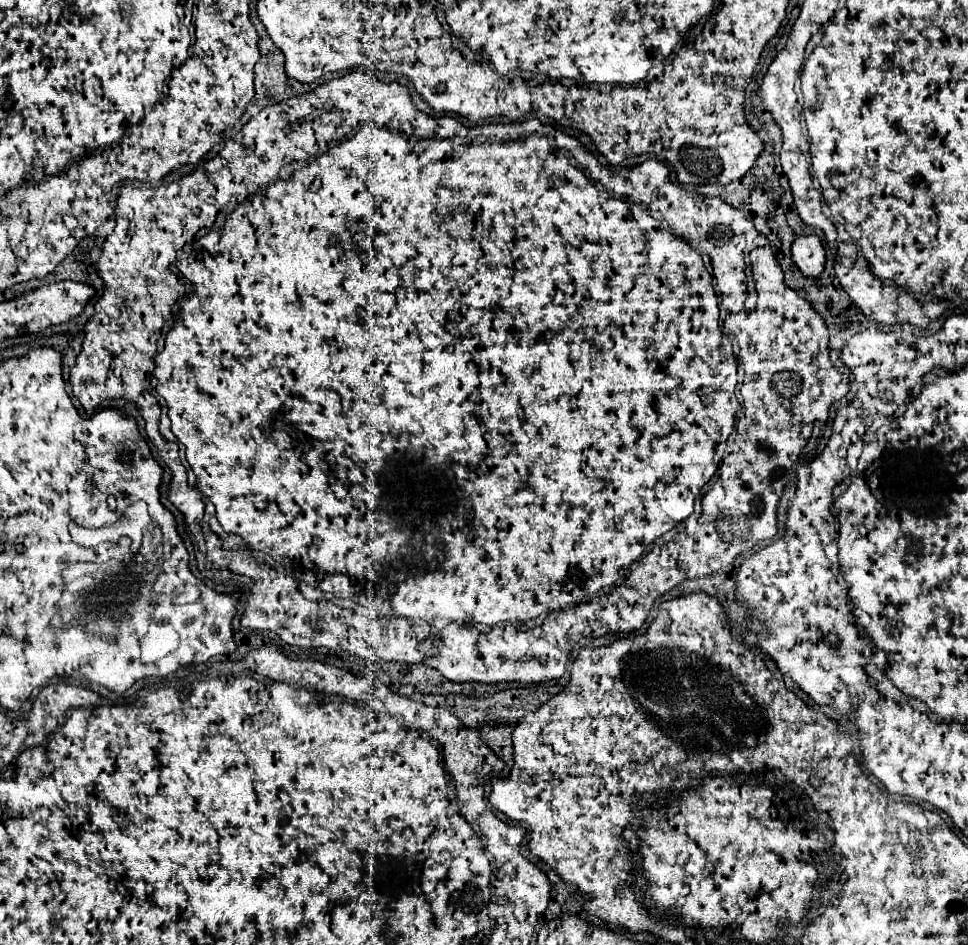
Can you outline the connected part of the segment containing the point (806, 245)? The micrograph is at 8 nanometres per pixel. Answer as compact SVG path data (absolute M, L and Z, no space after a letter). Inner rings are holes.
M796 237L796 241L792 243L792 259L806 277L818 277L824 271L826 261L826 251L822 247L820 237Z

